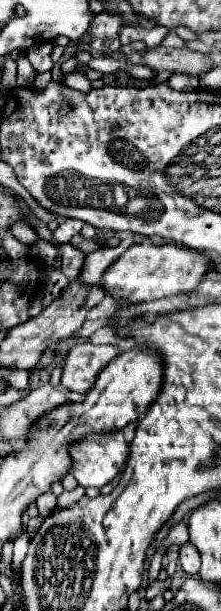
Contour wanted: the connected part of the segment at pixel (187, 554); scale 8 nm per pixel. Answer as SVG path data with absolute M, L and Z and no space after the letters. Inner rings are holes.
M191 542L183 544L179 548L179 562L181 562L181 568L189 574L197 574L199 572L199 552L195 550L195 546Z

